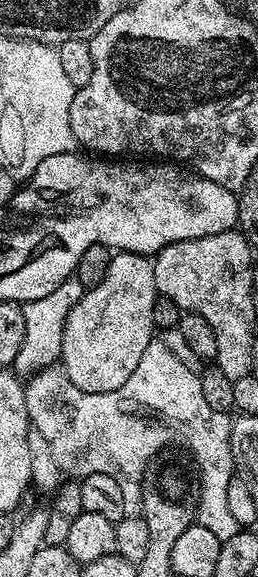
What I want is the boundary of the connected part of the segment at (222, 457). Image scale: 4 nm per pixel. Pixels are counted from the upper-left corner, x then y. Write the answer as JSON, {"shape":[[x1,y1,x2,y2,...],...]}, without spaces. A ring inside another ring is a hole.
{"shape":[[155,340,148,344,148,348,144,348,144,356,140,356,140,364,136,364,136,372,132,372,132,376,128,376,128,380,124,380,124,384,120,384,120,388,116,388,116,392,100,392,99,394,89,394,80,388,76,388,76,384,72,384,72,380,68,380,65,370,57,365,46,367,39,370,25,383,26,392,26,411,30,417,31,427,38,429,48,445,52,448,52,454,58,465,63,471,78,474,74,476,85,476,88,474,103,474,104,476,112,476,112,480,116,480,116,484,120,484,120,492,124,492,124,508,127,512,133,511,139,505,142,496,142,476,147,466,150,465,155,454,159,453,169,442,179,442,179,447,185,448,194,463,198,466,198,475,202,478,202,495,198,501,197,525,208,528,208,532,213,532,216,537,225,539,235,536,240,531,236,524,236,519,232,516,232,512,228,512,228,484,232,475,235,473,234,461,232,460,232,452,230,451,230,424,232,421,230,414,224,412,216,412,216,408,212,408,208,404,208,400,204,400,204,388,202,387,201,377,173,350,170,346,165,346,161,340]]}

